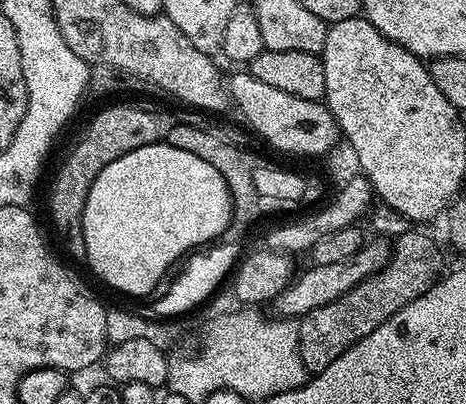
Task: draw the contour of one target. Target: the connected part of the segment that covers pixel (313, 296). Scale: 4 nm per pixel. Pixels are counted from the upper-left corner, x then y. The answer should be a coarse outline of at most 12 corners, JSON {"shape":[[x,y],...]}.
{"shape":[[389,239],[365,241],[354,256],[312,264],[274,299],[295,319],[338,300],[392,254]]}

